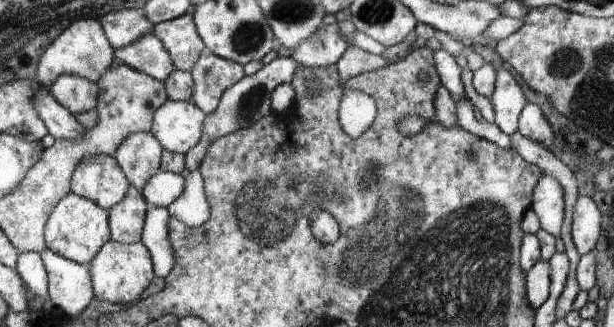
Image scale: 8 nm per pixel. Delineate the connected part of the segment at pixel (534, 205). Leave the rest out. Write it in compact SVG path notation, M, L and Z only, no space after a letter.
M543 173L539 175L536 187L531 193L530 209L532 213L535 213L541 230L549 233L553 238L560 236L564 202L562 197L562 188L556 180L553 180L549 175Z

